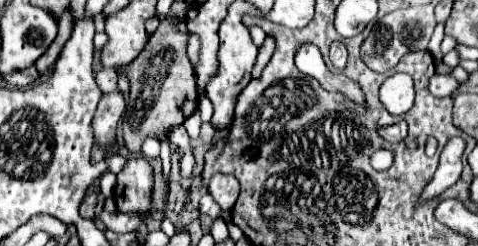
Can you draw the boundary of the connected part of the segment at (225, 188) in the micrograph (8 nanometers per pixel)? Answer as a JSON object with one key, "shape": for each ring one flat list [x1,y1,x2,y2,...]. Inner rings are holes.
{"shape":[[214,173,208,183,208,193,216,199,216,203,222,209,232,209,238,199,238,193,240,193,240,183,232,175]]}

